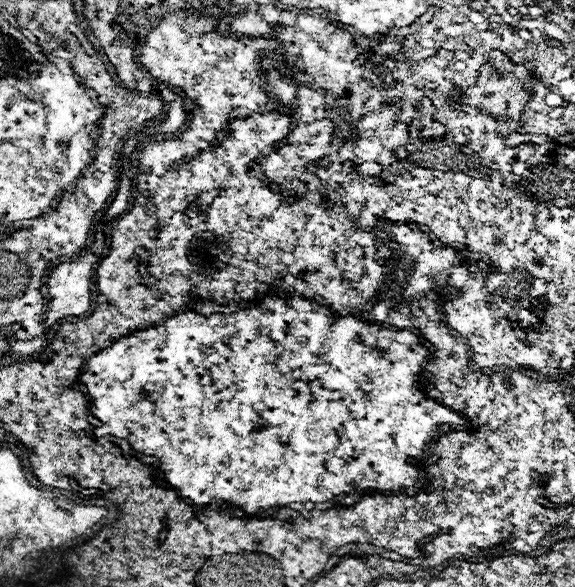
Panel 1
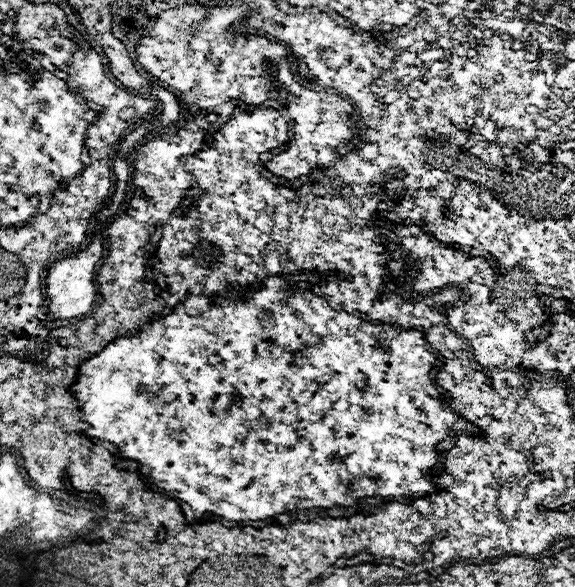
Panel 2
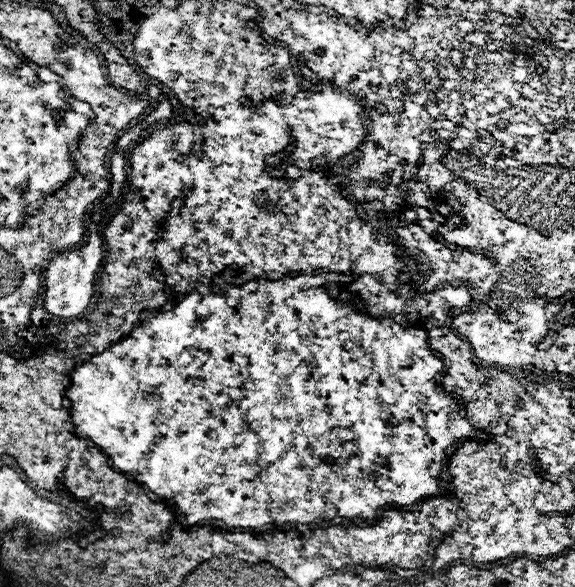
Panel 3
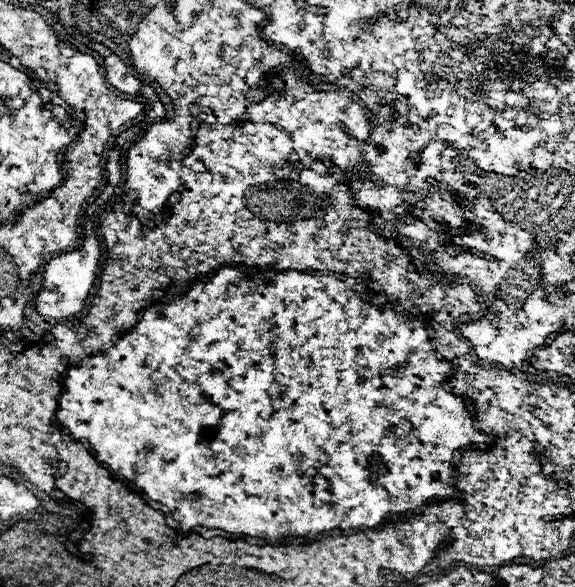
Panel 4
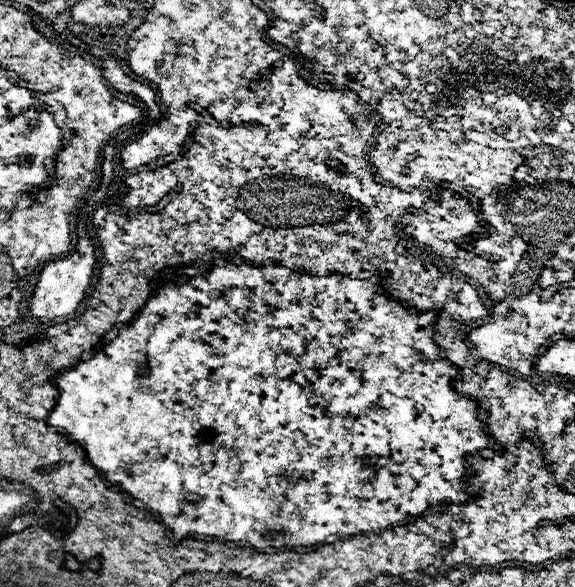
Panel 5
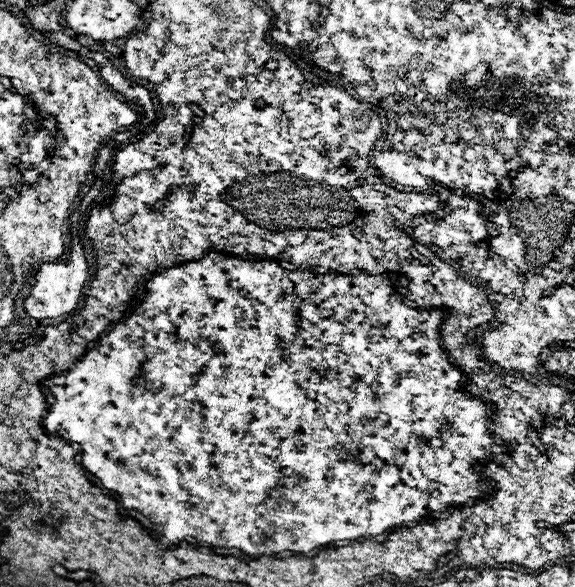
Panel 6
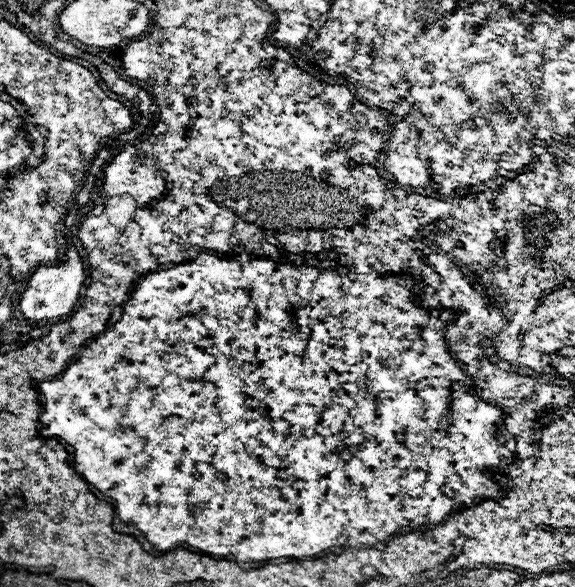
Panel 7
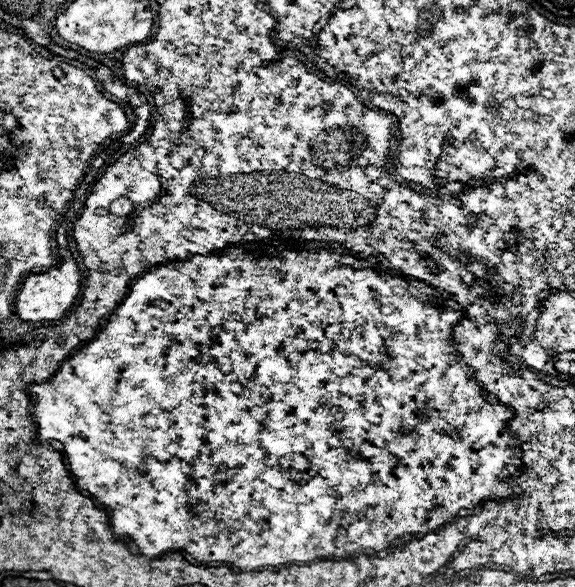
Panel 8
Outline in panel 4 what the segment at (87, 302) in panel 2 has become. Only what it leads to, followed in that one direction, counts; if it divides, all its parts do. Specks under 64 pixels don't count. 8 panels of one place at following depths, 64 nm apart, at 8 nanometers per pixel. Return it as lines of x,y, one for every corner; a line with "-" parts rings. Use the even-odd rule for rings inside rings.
84,234
80,248
68,254
62,254
58,258
52,258
42,276
42,286
36,296
36,312
40,316
50,316
50,318
68,318
80,312
84,306
84,300
88,298
88,292
96,280
96,270
100,262
100,242
94,234

